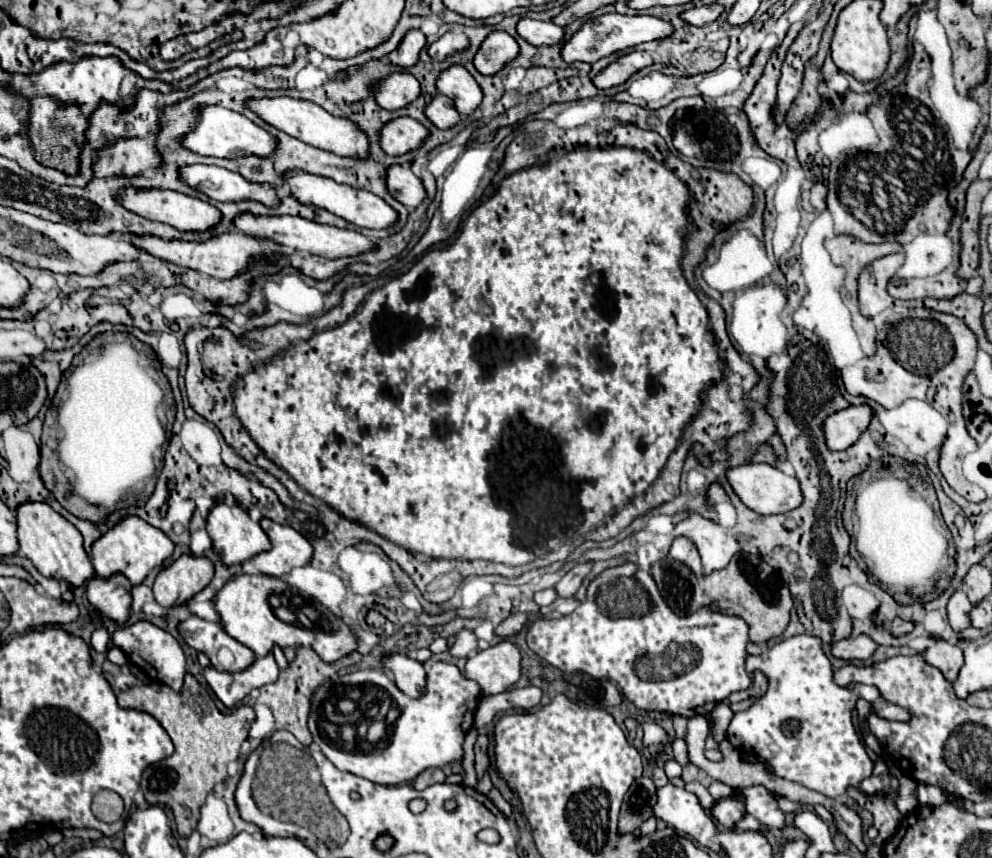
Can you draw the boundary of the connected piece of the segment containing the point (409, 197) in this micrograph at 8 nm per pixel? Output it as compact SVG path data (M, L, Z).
M397 164L391 166L387 174L387 186L389 192L409 210L415 210L427 198L423 180L415 176L407 166L397 166Z

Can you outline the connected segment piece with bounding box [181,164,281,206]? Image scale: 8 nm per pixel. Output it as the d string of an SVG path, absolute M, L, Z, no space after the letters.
M183 166L181 178L197 188L199 192L207 194L219 202L241 202L241 200L255 200L263 206L279 206L279 194L273 190L271 184L257 184L245 180L241 174L217 168L217 166Z

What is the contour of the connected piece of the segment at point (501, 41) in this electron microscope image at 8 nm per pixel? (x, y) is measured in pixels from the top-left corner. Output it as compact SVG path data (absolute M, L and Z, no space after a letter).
M491 32L483 40L473 64L481 74L493 76L517 56L519 56L519 44L513 36L509 36L507 32Z

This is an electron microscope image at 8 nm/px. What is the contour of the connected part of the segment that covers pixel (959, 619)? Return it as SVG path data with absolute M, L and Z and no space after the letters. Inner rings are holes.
M957 590L957 592L951 596L951 600L949 600L949 604L947 604L947 614L949 614L949 624L951 624L951 628L953 628L955 632L961 632L961 630L965 630L965 628L971 626L971 618L969 618L971 608L973 608L973 606L971 606L971 602L969 602L969 598L965 596L963 590Z

